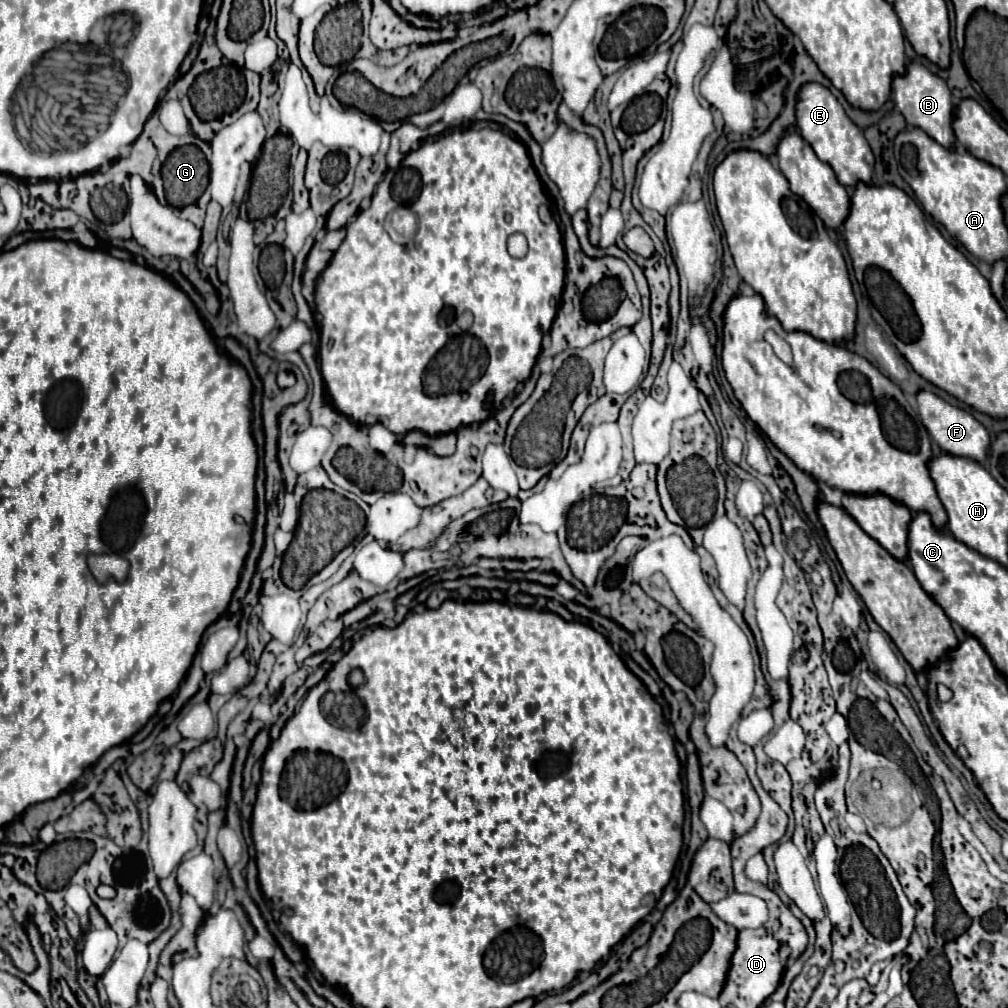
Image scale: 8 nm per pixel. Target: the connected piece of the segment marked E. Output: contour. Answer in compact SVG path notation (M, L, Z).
M819 83L803 85L797 103L797 125L801 137L811 145L815 155L833 169L837 181L843 187L855 187L855 181L871 185L873 167L875 167L873 151L865 141L861 129L845 115L841 103L831 95L831 91L827 91Z

